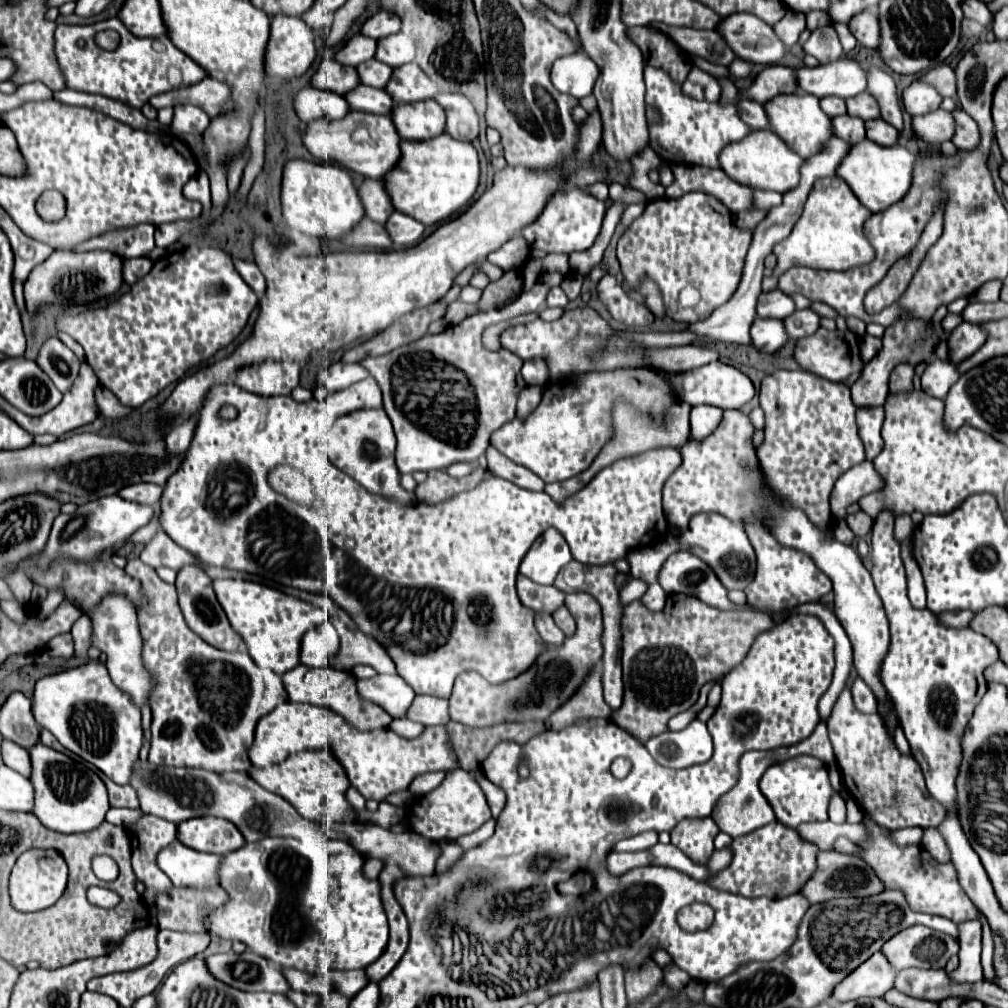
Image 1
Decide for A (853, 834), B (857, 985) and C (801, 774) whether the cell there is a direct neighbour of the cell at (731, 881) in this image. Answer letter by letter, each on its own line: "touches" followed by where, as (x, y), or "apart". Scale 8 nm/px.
A: touches (807, 840)
B: apart
C: touches (784, 824)

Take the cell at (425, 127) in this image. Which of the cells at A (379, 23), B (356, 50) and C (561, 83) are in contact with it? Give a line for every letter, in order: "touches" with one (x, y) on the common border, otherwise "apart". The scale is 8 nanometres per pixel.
A: apart
B: apart
C: apart

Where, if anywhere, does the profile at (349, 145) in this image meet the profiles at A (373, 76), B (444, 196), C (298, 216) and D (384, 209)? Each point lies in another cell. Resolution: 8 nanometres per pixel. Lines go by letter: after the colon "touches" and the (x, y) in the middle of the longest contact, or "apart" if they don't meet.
A: apart
B: touches (397, 160)
C: touches (334, 163)
D: touches (372, 178)

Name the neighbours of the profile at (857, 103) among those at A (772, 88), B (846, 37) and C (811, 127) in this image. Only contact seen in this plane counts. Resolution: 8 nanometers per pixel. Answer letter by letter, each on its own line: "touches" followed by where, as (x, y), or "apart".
A: apart
B: apart
C: apart

